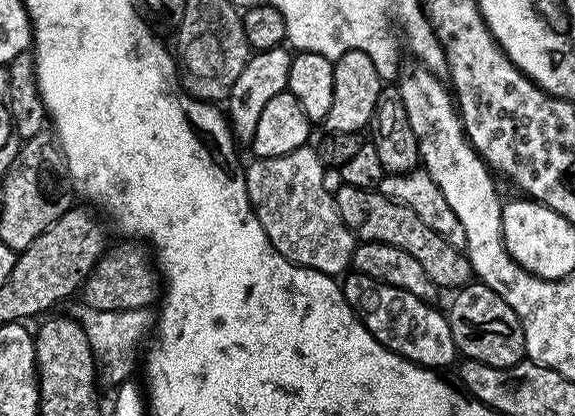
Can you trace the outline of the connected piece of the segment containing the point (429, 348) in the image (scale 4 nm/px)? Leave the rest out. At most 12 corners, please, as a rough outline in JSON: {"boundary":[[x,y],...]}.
{"boundary":[[351,272],[351,311],[385,348],[436,372],[456,361],[438,305]]}

